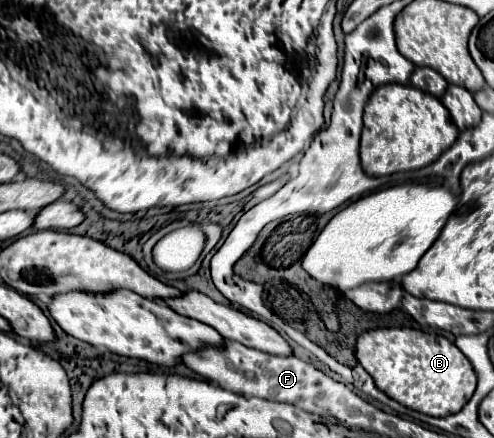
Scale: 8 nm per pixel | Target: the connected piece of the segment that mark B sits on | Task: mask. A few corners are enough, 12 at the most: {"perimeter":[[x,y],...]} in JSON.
{"perimeter":[[359,335],[375,385],[431,417],[457,413],[477,377],[443,335]]}

